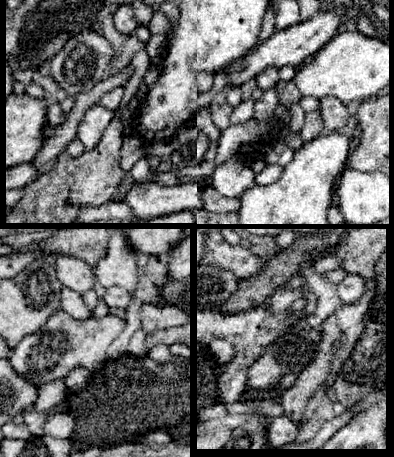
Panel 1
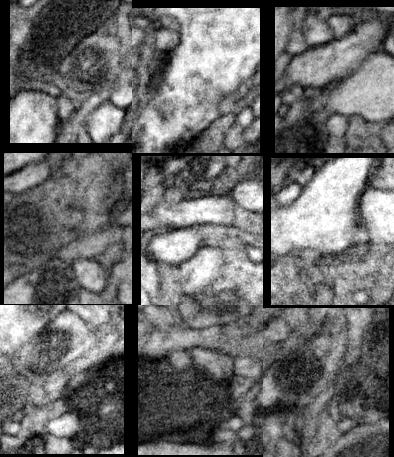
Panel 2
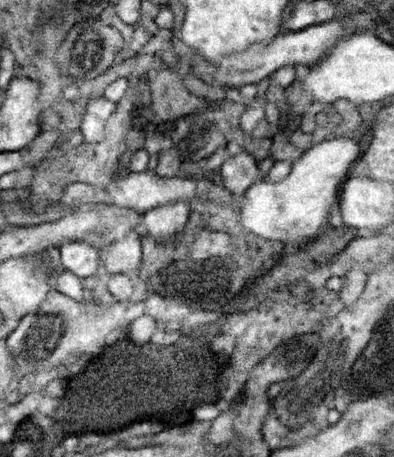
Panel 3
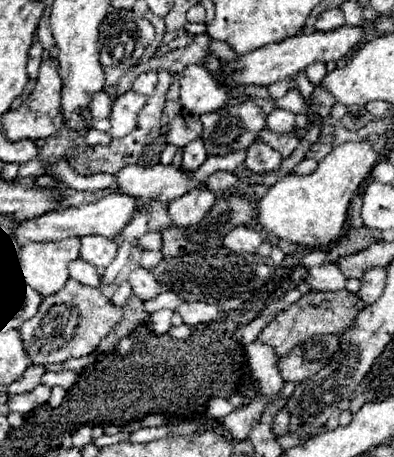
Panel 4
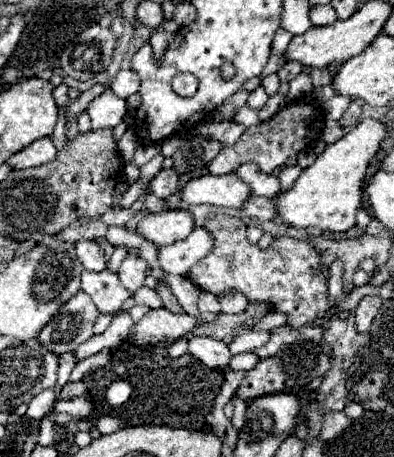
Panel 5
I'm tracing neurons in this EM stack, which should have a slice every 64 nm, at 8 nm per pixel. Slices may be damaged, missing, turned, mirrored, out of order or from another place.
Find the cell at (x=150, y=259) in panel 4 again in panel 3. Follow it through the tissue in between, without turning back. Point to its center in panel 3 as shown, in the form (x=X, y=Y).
(x=140, y=289)

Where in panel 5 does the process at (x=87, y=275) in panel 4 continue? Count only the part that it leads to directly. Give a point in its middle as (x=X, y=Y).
(x=105, y=287)

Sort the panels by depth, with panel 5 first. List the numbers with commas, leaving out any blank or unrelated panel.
5, 2, 1, 3, 4

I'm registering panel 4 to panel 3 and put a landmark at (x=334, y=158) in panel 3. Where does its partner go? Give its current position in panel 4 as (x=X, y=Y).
(x=359, y=160)

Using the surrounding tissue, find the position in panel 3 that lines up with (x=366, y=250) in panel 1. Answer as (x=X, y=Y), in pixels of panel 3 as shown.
(x=372, y=259)

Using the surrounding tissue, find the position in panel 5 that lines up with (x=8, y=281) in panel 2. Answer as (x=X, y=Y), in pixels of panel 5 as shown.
(x=9, y=259)

